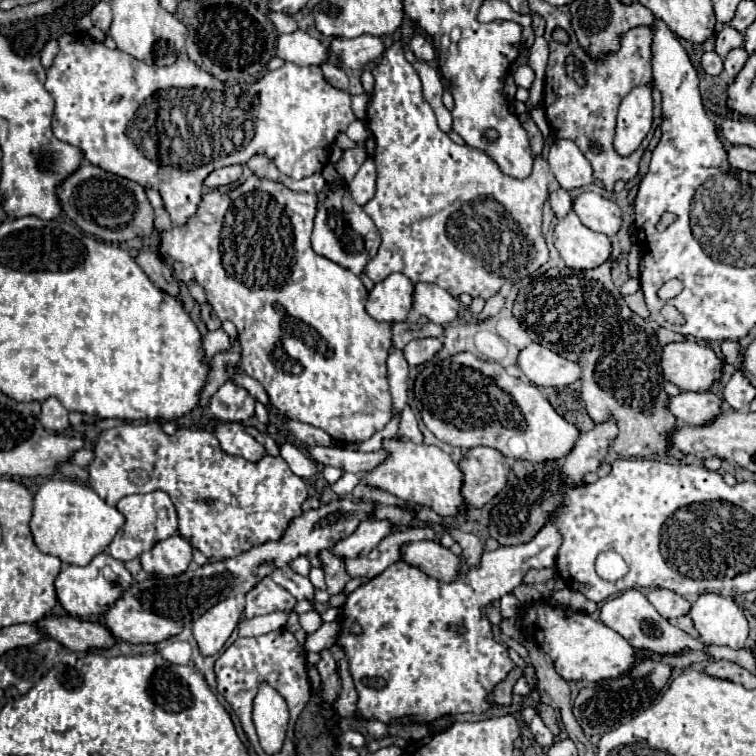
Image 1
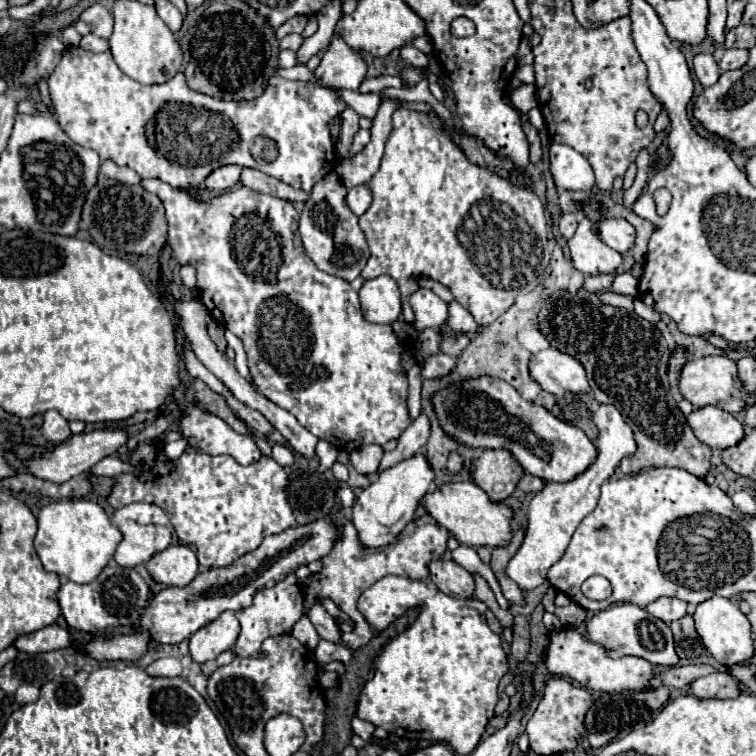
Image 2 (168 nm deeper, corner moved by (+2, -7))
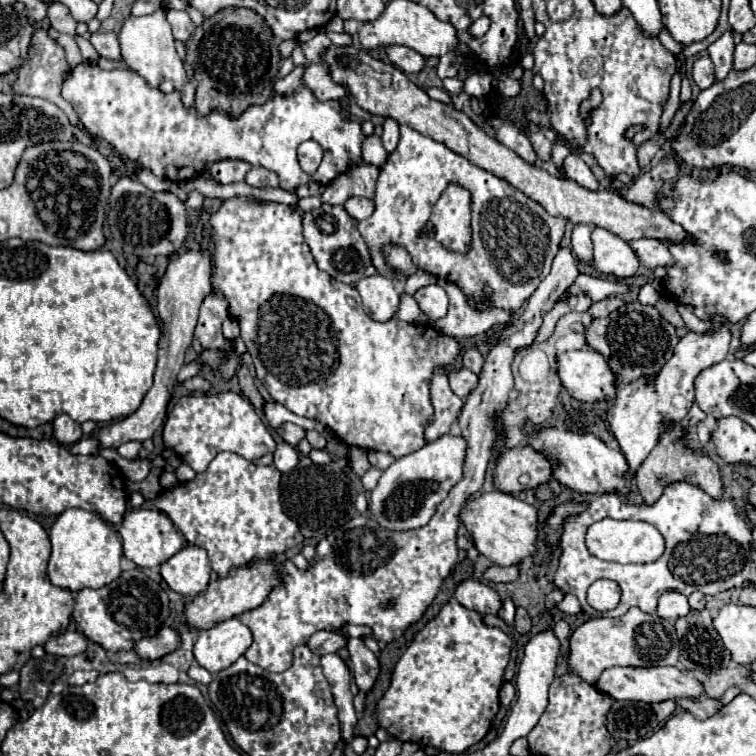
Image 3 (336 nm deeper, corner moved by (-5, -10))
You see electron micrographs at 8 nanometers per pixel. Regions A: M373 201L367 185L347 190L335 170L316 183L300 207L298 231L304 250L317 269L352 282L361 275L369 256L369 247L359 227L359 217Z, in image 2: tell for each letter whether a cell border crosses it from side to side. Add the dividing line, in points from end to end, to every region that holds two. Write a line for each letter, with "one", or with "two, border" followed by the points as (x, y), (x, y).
A: two, border (347, 190), (345, 203), (358, 218)

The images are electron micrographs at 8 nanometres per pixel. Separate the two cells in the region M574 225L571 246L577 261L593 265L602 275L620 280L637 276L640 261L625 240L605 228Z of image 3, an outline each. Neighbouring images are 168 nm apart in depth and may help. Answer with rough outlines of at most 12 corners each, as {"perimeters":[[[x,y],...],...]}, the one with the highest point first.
{"perimeters":[[[574,224],[572,253],[592,265],[592,227]],[[594,227],[592,265],[620,280],[637,276],[640,261],[631,246]]]}

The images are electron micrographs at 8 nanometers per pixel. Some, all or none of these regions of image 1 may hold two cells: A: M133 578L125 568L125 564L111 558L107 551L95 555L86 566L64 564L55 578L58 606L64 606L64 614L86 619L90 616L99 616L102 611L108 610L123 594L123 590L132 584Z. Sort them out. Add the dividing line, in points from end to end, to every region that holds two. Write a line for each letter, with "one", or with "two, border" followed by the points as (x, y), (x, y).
A: one

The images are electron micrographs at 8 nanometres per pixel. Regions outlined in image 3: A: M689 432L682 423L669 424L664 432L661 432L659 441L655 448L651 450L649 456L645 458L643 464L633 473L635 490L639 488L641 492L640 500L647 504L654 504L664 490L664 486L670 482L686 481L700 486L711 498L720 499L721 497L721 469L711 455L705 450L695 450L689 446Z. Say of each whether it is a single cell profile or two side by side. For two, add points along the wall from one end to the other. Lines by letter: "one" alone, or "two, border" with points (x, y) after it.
A: one

